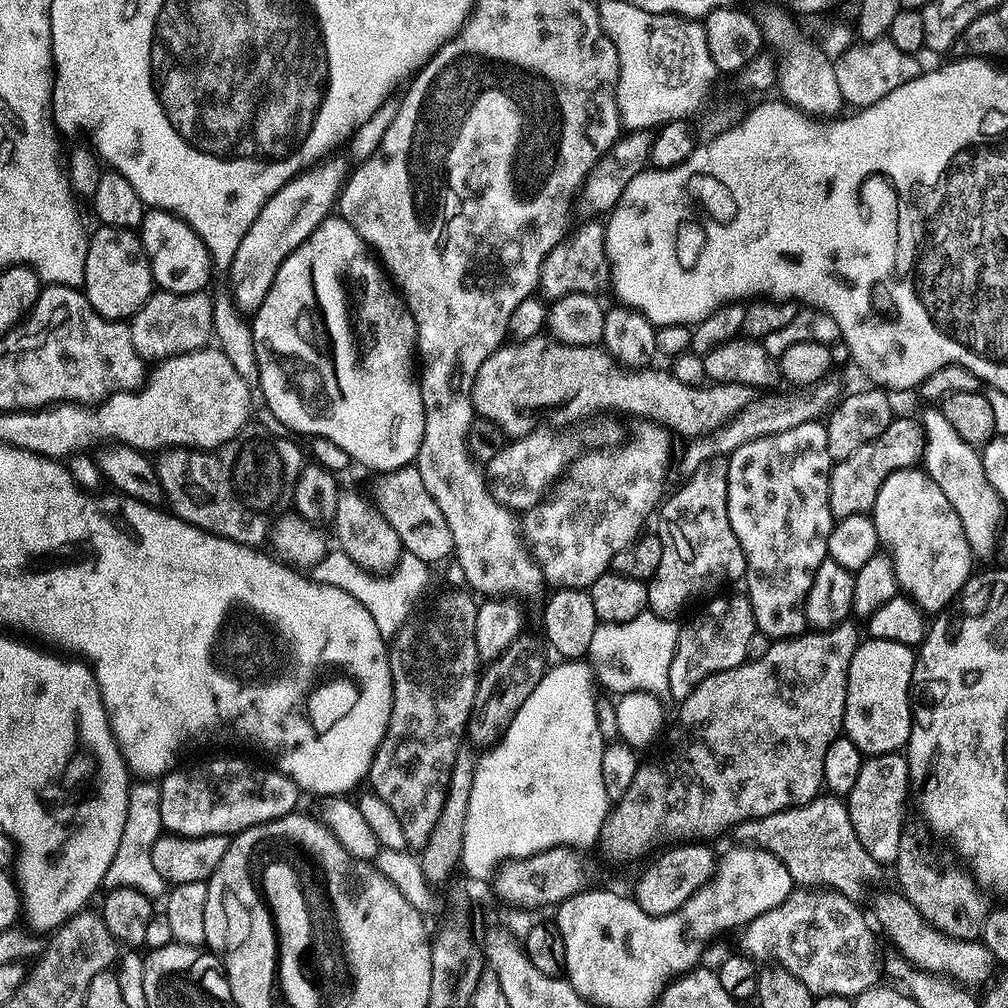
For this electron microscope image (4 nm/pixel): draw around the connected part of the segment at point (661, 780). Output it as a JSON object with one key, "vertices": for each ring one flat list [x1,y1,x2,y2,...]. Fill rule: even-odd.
{"vertices":[[845,622,836,628,826,628,823,630,808,630,804,635,790,640,777,640,769,643,768,649,760,657,749,658,744,663,734,666,730,670,722,670,718,674,710,674,684,700,679,701,676,715,659,745,657,756,652,756,648,761,641,763,634,774,634,782,622,794,620,800,611,805,608,817,604,820,604,825,600,831,598,849,612,864,632,864,635,860,640,860,643,856,651,857,657,850,667,849,669,846,686,844,689,842,708,842,711,836,720,836,724,831,735,829,738,824,745,824,747,820,761,820,770,814,778,814,787,808,796,808,800,804,809,804,821,795,824,788,824,763,826,762,826,750,830,750,830,742,834,742,836,737,841,735,844,727,844,711,846,710,846,686,848,685,848,671,850,670,850,658,854,658,854,650,862,642,862,632,852,625,852,622],[678,728,684,732,684,742,686,742,686,754,716,754,716,776,668,776,668,750,674,750,674,734,678,736,676,740,680,742]]}

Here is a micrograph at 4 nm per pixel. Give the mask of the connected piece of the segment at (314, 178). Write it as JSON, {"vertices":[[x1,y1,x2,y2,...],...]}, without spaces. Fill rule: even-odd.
{"vertices":[[325,158,319,164,305,168,299,176,295,176,286,186,282,186,262,206,258,218,246,230,242,242,238,242,238,250,234,254,232,263,227,269,232,279,230,299,241,313,255,314,258,306,270,294,270,286,286,258,306,238,310,238,312,231,327,220,339,201,340,189,344,187,346,168,336,158]]}

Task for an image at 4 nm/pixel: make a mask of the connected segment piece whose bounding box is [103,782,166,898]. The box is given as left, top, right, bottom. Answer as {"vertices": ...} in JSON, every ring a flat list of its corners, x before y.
{"vertices":[[136,782,128,790,128,812,125,814,124,829,114,860,104,875,103,887,138,889,149,898,163,897,166,892,166,882,154,870,152,847,148,840,152,839,152,832,162,832,162,817,160,815,160,785,156,782]]}

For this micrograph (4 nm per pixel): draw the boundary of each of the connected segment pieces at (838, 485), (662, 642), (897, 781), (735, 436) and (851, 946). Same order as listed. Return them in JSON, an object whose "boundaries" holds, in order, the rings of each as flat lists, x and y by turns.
{"boundaries":[[[897,415,866,446,858,446,854,454,845,460,837,460,828,473,828,501,833,517,862,516,871,513,874,502,878,498,878,490,882,490,882,482,890,478,898,470,917,467,924,459,924,425,919,419,911,420,908,416]],[[650,610,630,622,599,623,587,655,597,681,620,696,629,692,646,692,657,698,666,696,669,691,664,672,670,672,670,662,674,658,678,635,676,623,675,619,656,616]],[[887,752,865,759,862,770,858,770,858,782,854,782,854,790,850,790,846,797,850,822,854,826,854,834,866,846,870,858,875,856,895,856,898,858,898,842,902,842,902,830,906,813,904,807,910,804,910,781,908,778,908,758,900,752]],[[821,383,819,387,807,394,792,394,796,396,772,396,776,394,768,394,765,395,768,396,765,400,757,399,749,408,741,410,735,419,724,424,717,432,693,439,689,443,692,445,684,452,685,458,692,460,691,462,699,462,717,454,731,454,734,450,738,450,738,446,742,446,746,442,754,442,763,436,773,436,782,430,802,426,811,420,819,421,825,415,826,409,835,405,838,400,835,386,828,383]],[[807,886,793,890,774,910,766,910,743,929,743,951,757,962,771,962,790,970,817,997,847,996,855,998,868,988,877,987,880,976,880,956,876,953,876,936,868,920,856,909,853,901,841,892,817,890]]]}

